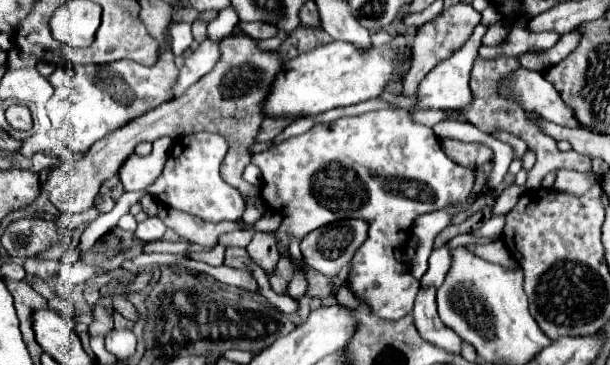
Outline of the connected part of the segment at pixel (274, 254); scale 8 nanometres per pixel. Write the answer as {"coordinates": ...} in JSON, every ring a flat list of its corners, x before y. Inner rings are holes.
{"coordinates":[[262,232,262,234,254,234,252,242,248,244,248,254,252,256,252,260,264,268,266,274,274,272,274,266,280,258,280,250,276,246,276,240,270,232]]}

